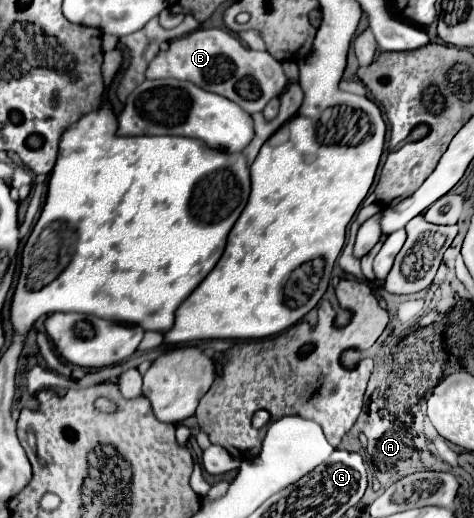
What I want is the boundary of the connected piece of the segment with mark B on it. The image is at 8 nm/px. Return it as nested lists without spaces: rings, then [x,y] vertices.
[[[196,29],[184,37],[170,41],[166,51],[160,51],[146,69],[146,79],[180,79],[190,81],[206,91],[222,95],[244,111],[258,113],[270,99],[280,97],[288,85],[282,63],[268,51],[254,51],[242,45],[242,41],[222,29]]]

